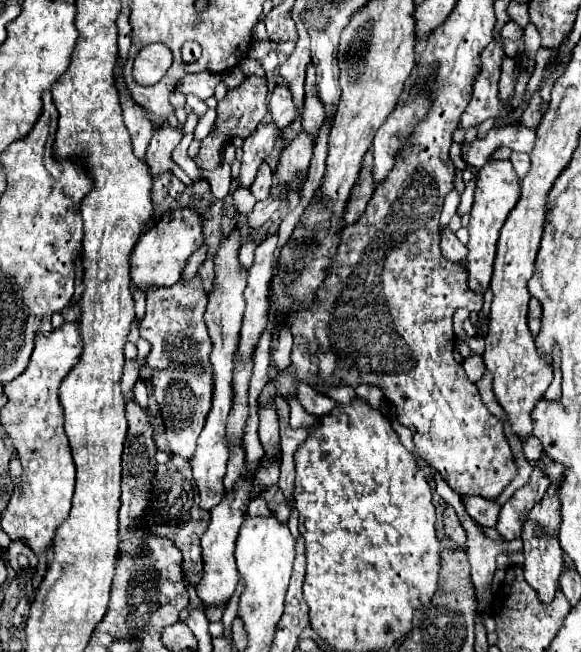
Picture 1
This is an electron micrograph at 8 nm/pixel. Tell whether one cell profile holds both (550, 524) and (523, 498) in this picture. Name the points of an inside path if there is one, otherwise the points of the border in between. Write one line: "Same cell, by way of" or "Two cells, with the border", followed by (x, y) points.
Two cells, with the border (521, 538), (522, 527), (530, 509), (538, 501), (541, 501), (541, 498), (543, 498), (550, 486), (550, 480), (544, 477), (542, 473), (541, 463)

